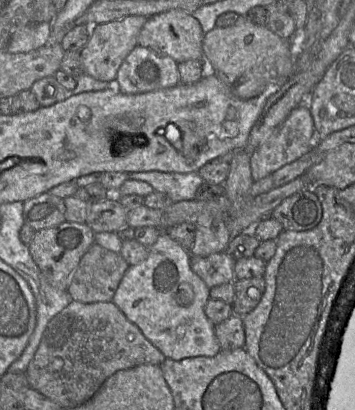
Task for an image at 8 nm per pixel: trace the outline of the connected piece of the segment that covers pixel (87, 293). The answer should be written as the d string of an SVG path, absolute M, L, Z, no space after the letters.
M93 244L81 258L67 292L73 301L110 302L129 267L120 253Z

